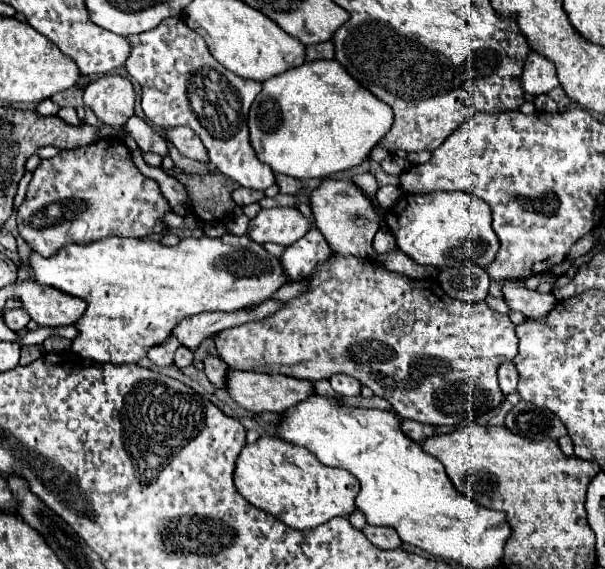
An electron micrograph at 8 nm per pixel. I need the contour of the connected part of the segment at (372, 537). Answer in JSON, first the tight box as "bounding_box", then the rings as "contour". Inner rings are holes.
{"bounding_box":[362,525,402,549],"contour":[[[366,525],[362,529],[362,533],[366,535],[366,539],[376,545],[378,549],[398,549],[402,545],[398,533],[390,527],[374,527],[374,525]]]}

